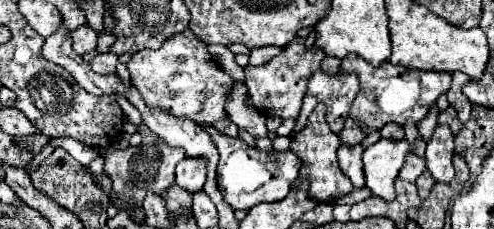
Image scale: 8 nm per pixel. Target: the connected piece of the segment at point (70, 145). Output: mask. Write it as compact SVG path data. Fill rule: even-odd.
M70 137L53 138L32 161L32 167L36 169L38 165L47 158L56 147L65 149L74 159L79 161L84 167L88 166L92 160L99 155L99 149L89 147Z

